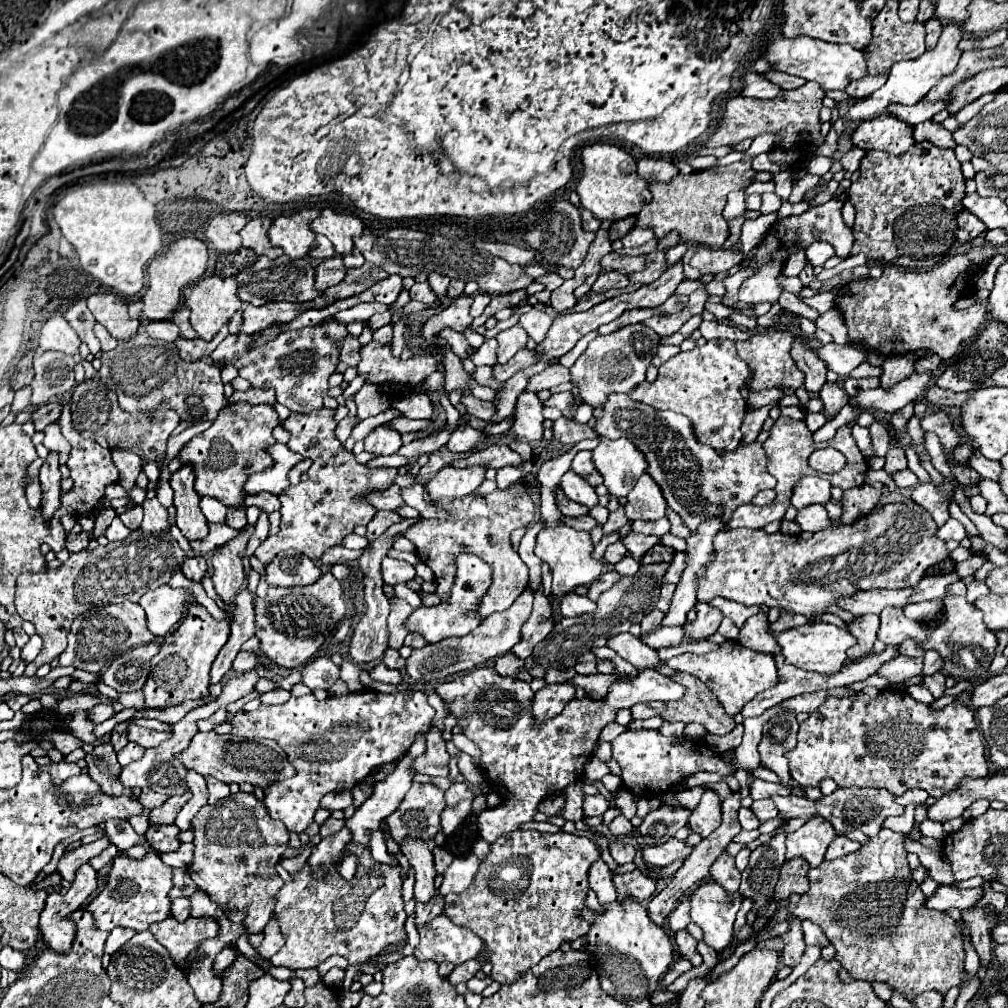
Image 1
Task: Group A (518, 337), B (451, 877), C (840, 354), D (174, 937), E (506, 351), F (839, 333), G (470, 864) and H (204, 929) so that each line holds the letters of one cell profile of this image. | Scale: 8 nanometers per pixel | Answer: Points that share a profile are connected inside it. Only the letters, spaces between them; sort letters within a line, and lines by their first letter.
A E
B G
C
D H
F

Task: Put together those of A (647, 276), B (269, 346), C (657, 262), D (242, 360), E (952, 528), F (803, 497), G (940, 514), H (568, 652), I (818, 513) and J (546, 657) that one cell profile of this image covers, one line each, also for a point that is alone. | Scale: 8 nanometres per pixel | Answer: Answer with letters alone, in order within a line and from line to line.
A C
B D
E
F
G
H J
I

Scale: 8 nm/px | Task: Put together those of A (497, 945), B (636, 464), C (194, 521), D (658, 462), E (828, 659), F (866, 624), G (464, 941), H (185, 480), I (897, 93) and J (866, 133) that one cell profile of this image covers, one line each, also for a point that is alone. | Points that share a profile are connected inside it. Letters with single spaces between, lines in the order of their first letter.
A
B
C H
D
E
F
G
I
J

